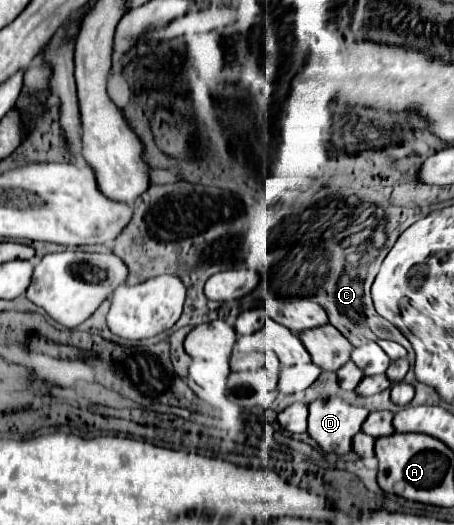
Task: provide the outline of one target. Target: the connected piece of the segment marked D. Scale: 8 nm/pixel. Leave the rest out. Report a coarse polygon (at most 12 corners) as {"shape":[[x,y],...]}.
{"shape":[[340,397],[310,403],[308,433],[346,455],[368,409]]}

